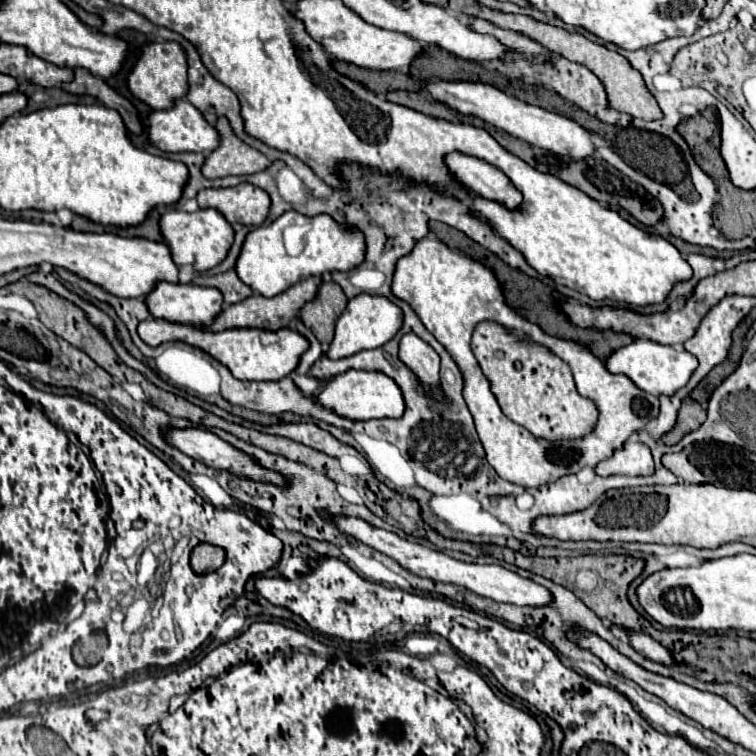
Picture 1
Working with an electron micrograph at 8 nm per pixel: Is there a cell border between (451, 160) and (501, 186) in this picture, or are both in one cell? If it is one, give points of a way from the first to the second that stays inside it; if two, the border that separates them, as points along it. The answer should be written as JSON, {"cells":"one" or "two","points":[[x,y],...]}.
{"cells":"one","points":[[499,182]]}

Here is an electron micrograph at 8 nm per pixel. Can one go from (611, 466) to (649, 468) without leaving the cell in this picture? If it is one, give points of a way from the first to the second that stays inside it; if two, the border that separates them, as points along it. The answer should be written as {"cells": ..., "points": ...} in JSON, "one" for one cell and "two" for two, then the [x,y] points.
{"cells":"one","points":[[630,464]]}

